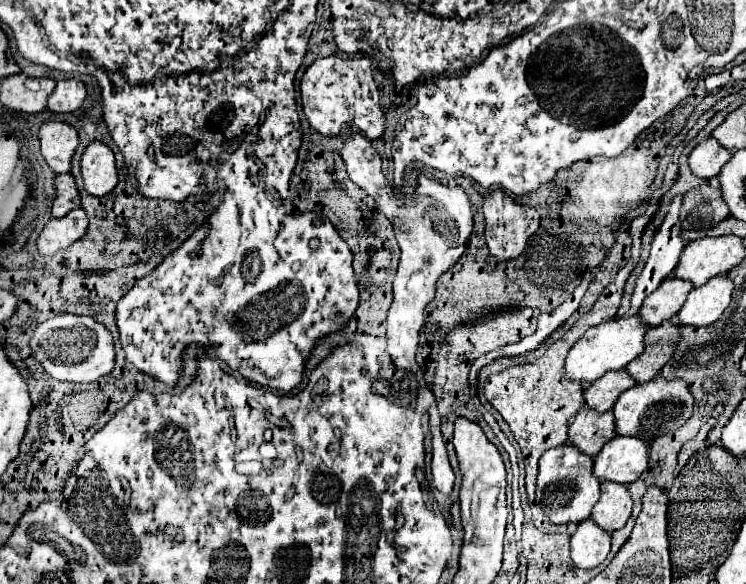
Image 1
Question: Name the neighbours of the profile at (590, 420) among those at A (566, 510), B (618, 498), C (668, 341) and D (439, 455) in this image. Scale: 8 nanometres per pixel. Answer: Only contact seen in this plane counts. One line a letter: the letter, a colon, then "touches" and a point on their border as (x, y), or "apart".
A: touches (580, 450)
B: apart
C: apart
D: apart

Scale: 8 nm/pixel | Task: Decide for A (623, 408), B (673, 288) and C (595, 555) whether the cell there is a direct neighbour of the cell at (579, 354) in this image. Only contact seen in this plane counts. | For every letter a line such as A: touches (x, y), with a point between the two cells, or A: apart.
A: apart
B: touches (642, 320)
C: apart

